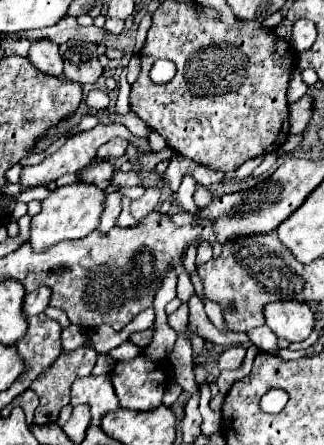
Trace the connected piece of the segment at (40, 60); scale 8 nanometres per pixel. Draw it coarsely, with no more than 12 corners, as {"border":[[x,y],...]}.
{"border":[[47,38],[31,42],[27,58],[37,70],[61,76],[59,46]]}

